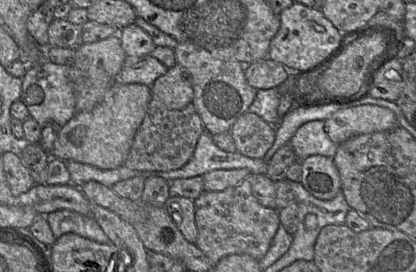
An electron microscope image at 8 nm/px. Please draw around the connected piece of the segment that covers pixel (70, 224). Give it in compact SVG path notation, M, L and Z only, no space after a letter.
M58 210L47 214L45 218L56 239L65 233L74 233L101 244L111 242L91 215Z

